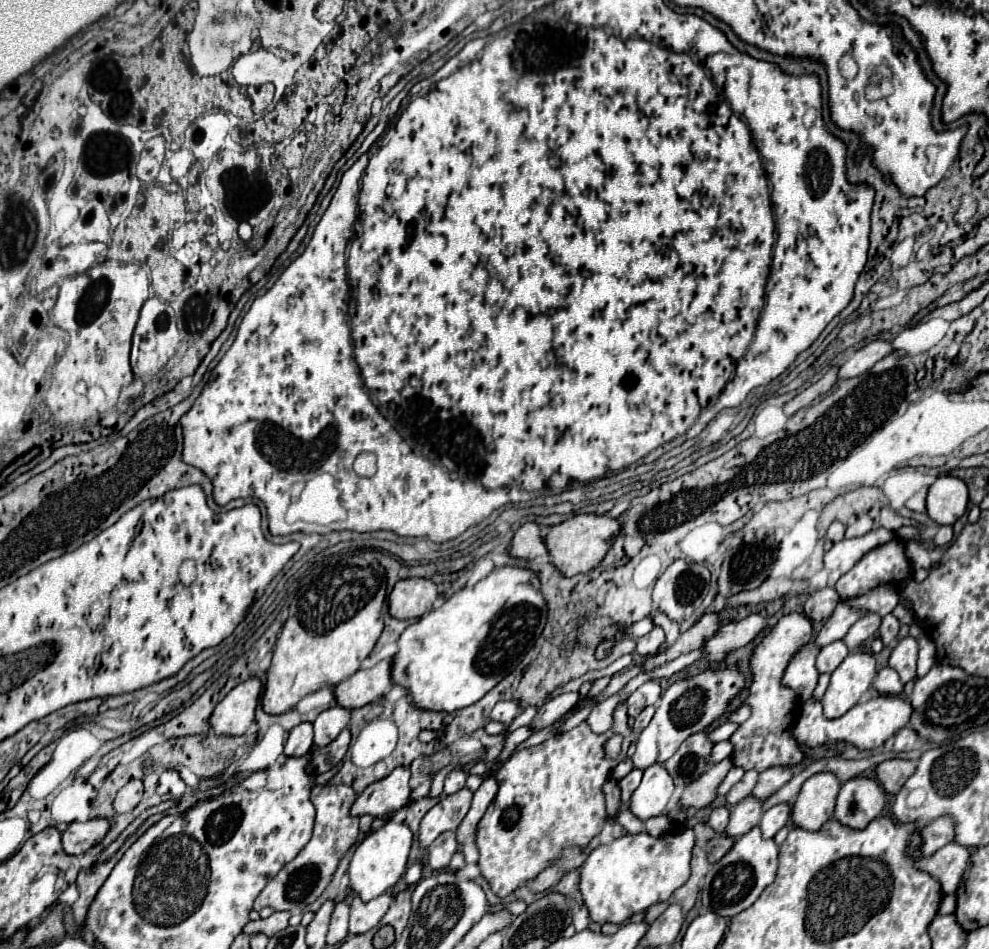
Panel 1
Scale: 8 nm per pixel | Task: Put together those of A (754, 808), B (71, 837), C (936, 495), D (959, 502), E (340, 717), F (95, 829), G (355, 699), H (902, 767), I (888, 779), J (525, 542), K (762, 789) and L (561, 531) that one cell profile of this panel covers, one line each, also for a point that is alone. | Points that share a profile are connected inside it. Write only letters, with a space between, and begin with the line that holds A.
A
B F
C D
E
G
H I
J
K
L

